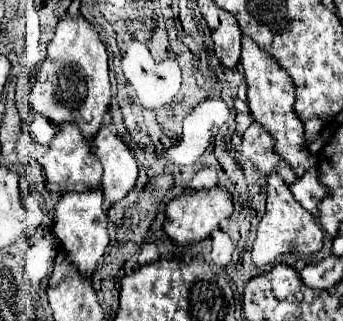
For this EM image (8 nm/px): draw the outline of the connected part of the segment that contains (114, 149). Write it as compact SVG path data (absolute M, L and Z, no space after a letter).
M102 126L92 138L92 152L104 166L102 192L108 202L122 200L136 184L138 164L132 148L110 128Z

